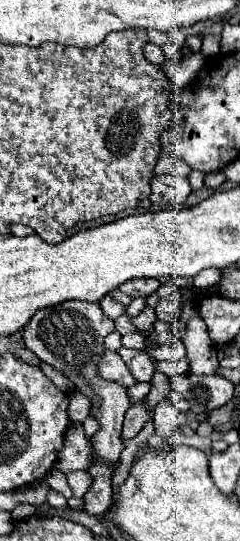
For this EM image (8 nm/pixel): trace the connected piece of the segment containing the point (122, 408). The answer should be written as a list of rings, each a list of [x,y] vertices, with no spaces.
[[[67,300],[59,306],[43,308],[23,328],[25,346],[33,354],[37,354],[39,360],[47,362],[63,376],[67,376],[77,392],[89,396],[89,402],[93,406],[91,416],[99,422],[97,434],[89,438],[93,458],[91,466],[87,468],[87,474],[91,476],[93,482],[87,494],[83,496],[83,510],[91,516],[103,516],[113,504],[113,484],[111,484],[113,470],[121,458],[121,452],[125,450],[125,442],[119,440],[119,432],[123,432],[123,416],[131,406],[125,386],[103,380],[99,376],[99,360],[103,358],[105,352],[103,338],[113,330],[115,330],[113,320],[103,314],[97,302],[79,302],[79,300]]]

